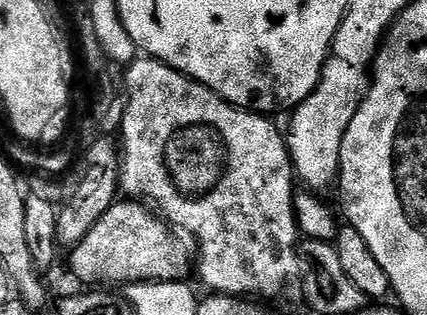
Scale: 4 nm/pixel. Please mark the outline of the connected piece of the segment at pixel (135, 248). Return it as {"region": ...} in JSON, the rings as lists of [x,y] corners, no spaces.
{"region":[[[118,199],[108,211],[104,211],[99,221],[87,233],[87,237],[80,240],[78,245],[69,250],[70,255],[70,269],[82,281],[122,281],[121,283],[141,283],[143,281],[182,281],[185,278],[185,273],[192,269],[192,257],[185,253],[184,250],[178,246],[178,241],[174,238],[175,230],[153,208],[147,207],[145,204],[139,203],[134,199]]]}

